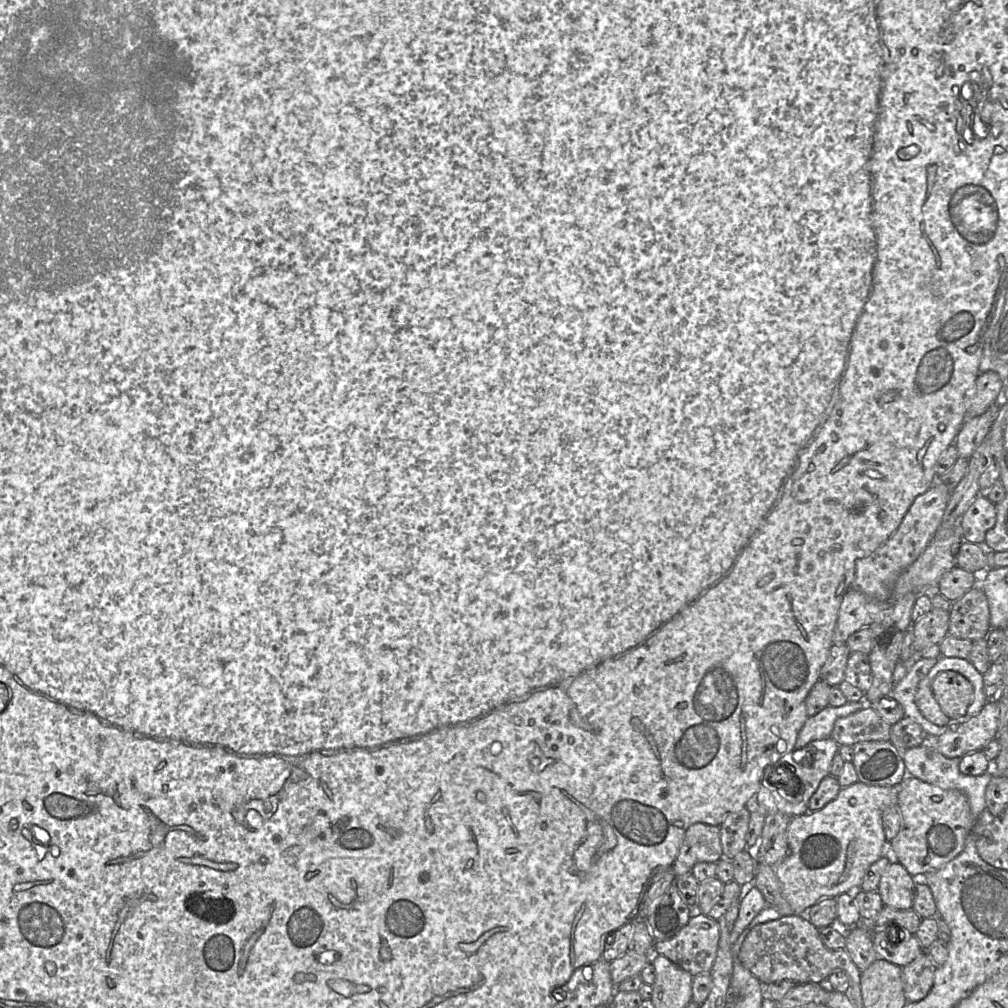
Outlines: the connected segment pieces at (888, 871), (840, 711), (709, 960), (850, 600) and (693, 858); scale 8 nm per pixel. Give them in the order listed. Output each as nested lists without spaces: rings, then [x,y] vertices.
[[[891,862],[885,869],[877,891],[884,906],[896,910],[912,909],[915,891],[914,878],[899,862]]]
[[[866,699],[858,702],[847,702],[840,707],[827,706],[816,715],[808,717],[804,726],[800,730],[795,749],[800,749],[815,740],[822,740],[831,737],[835,721],[838,718],[846,717],[861,709],[870,707]]]
[[[694,911],[688,923],[676,935],[665,941],[655,941],[652,954],[664,955],[692,976],[697,976],[711,971],[717,955],[719,939],[718,920]]]
[[[850,589],[842,599],[833,634],[833,644],[844,644],[854,632],[880,621],[889,611],[892,600],[874,600]]]
[[[697,822],[687,828],[672,870],[678,877],[691,873],[698,862],[717,863],[722,858],[720,827]]]

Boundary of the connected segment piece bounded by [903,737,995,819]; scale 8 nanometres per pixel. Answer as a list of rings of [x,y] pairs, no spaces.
[[[930,737],[924,740],[922,745],[909,748],[903,752],[906,770],[915,778],[924,782],[939,786],[943,789],[955,789],[964,793],[968,798],[973,817],[977,819],[980,813],[986,809],[985,791],[995,772],[990,769],[978,776],[970,776],[961,773],[959,769],[961,758],[947,758],[942,755],[933,745],[930,745],[931,740],[934,738],[937,737]]]

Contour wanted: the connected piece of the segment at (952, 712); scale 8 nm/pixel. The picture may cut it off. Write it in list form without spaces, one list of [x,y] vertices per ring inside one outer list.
[[[952,670],[936,675],[932,681],[932,692],[941,710],[950,719],[964,716],[974,697],[971,682]]]

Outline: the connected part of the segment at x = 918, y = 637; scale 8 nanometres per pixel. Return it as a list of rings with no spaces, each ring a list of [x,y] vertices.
[[[932,609],[928,614],[913,622],[911,629],[915,637],[915,651],[939,644],[948,634],[950,612]]]

